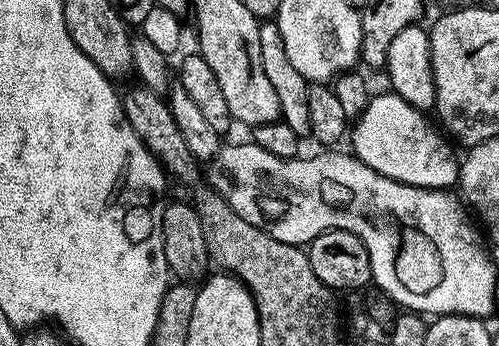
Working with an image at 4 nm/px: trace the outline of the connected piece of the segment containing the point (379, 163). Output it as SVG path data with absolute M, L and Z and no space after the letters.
M393 93L385 94L375 99L373 96L362 114L353 120L348 135L348 140L354 146L351 147L352 154L364 161L368 169L376 169L376 173L401 183L413 187L453 188L458 181L460 159L457 154L454 156L450 148L451 140L433 122L430 124L423 112L408 105L408 101Z

